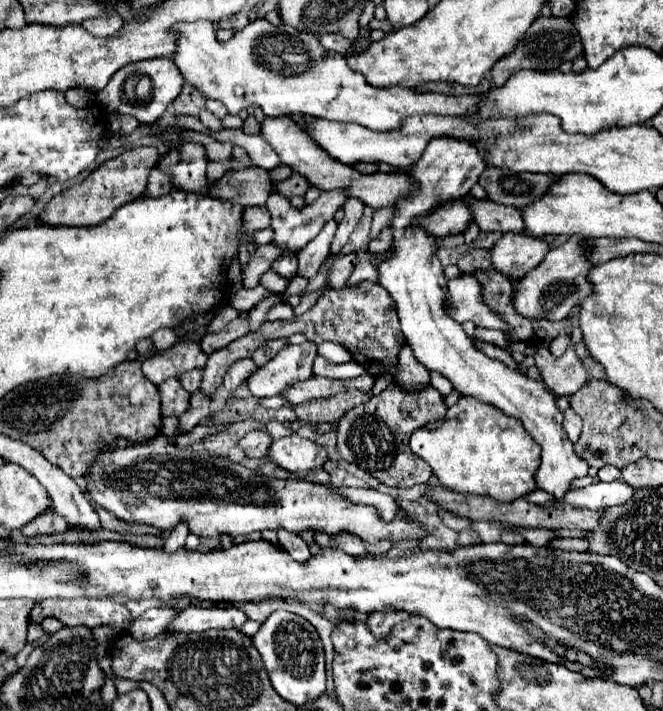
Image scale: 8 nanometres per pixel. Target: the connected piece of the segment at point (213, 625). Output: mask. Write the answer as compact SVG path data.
M190 605L176 613L172 627L166 633L202 633L206 629L240 629L246 621L244 611L228 607L198 607Z

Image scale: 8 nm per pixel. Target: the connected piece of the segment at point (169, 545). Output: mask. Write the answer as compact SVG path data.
M180 523L180 525L168 535L168 539L166 539L166 543L164 543L164 549L166 549L166 551L178 551L180 547L184 547L186 537L188 537L188 527L186 527L184 523Z

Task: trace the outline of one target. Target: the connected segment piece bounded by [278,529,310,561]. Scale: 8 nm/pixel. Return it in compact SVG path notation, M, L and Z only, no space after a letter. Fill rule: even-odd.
M278 529L278 537L280 537L282 547L292 555L292 559L296 559L296 561L310 559L310 549L308 549L308 545L300 539L300 535L294 535L294 533L290 533L290 531Z

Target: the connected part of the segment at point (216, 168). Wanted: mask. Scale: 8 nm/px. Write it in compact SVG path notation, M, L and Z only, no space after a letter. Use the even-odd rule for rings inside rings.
M210 161L210 165L208 165L208 181L216 183L216 179L220 179L226 173L228 165L230 165L230 161Z

